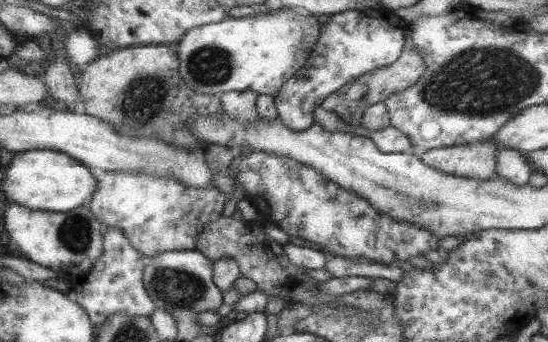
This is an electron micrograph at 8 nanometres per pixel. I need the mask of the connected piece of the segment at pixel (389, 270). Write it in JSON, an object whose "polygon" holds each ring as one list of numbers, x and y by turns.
{"polygon":[[329,257,324,269,331,274,333,278,344,278,349,276,363,276,365,278,383,278,399,282,404,276,404,271,395,264,377,265,371,260,361,258,341,258]]}

